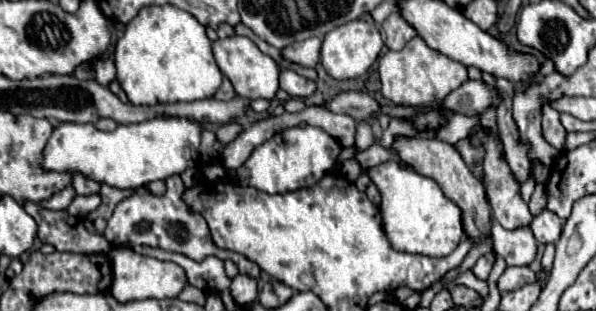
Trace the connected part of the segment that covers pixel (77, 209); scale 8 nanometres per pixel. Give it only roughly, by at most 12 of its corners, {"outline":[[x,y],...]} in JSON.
{"outline":[[100,195],[76,197],[68,213],[86,217],[100,205]]}

